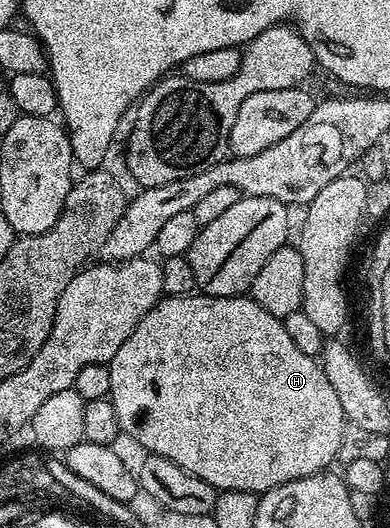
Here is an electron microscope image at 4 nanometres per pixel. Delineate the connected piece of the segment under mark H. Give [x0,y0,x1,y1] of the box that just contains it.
[109,294,348,494]

